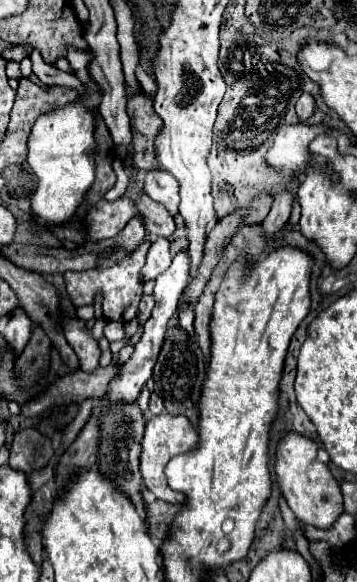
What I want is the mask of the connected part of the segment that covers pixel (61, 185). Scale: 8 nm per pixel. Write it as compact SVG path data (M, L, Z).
M70 49L66 59L74 67L76 77L88 85L92 95L80 97L78 105L66 105L58 109L58 113L46 113L34 123L28 141L28 163L38 177L38 189L32 195L32 215L38 217L36 223L40 227L46 227L46 223L58 225L68 221L82 203L84 193L94 183L94 115L90 111L98 107L102 93L98 93L94 81L86 77L86 61L90 61L90 51Z

